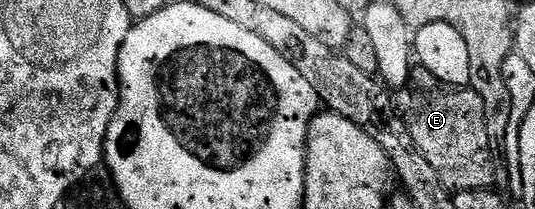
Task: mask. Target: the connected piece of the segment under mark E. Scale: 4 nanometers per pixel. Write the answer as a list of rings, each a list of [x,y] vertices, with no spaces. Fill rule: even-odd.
[[[423,68],[413,69],[411,81],[414,83],[412,107],[406,113],[406,121],[418,152],[438,172],[442,184],[451,192],[489,189],[496,181],[496,167],[492,163],[492,141],[486,128],[482,96],[471,88],[439,82]]]

